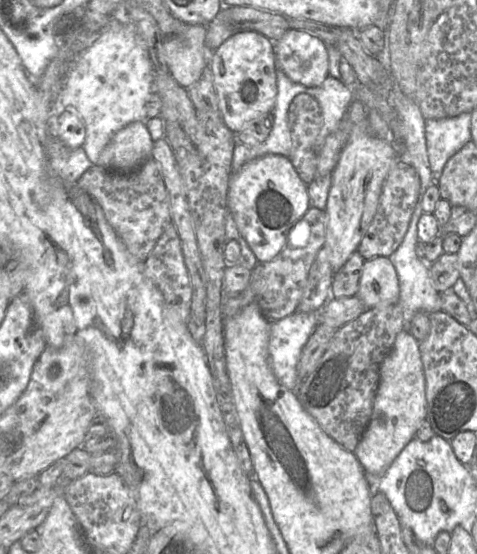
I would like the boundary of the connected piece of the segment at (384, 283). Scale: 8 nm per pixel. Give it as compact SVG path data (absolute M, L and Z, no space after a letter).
M389 257L364 261L357 294L367 309L399 302L399 280Z

